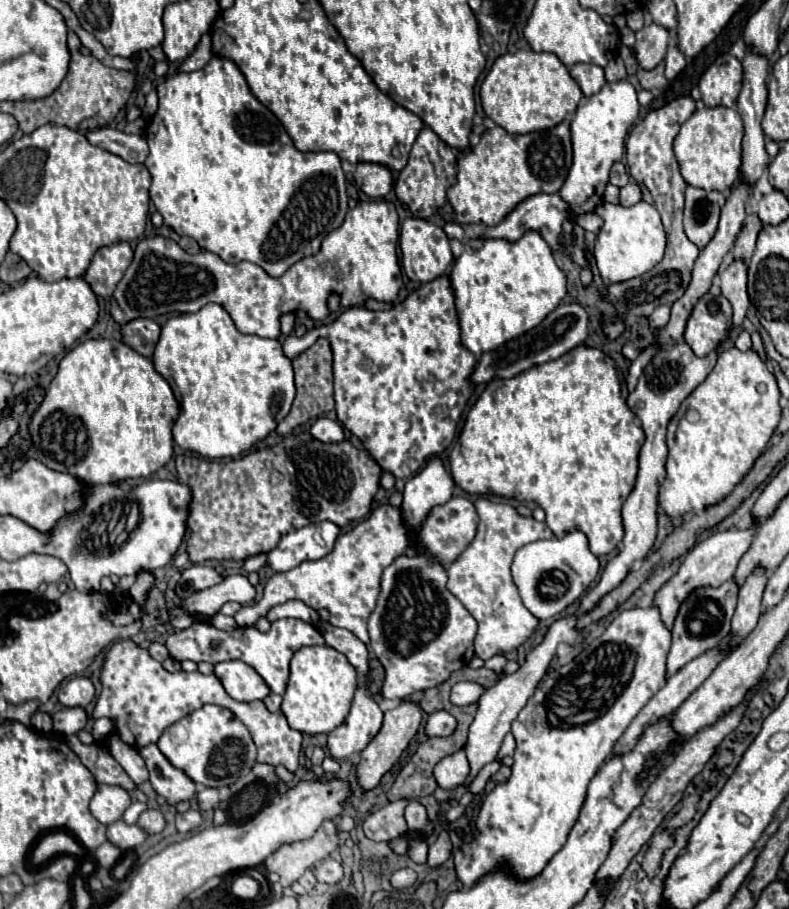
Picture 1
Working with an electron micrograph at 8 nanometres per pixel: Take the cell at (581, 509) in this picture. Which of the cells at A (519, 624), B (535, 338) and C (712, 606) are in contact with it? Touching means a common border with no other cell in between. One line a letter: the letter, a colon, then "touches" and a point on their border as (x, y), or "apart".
A: touches (549, 528)
B: touches (535, 365)
C: apart

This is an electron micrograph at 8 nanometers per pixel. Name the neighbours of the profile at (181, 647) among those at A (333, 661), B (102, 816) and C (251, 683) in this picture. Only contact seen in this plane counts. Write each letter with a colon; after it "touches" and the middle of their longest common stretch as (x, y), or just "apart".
A: touches (293, 656)
B: apart
C: touches (251, 667)

